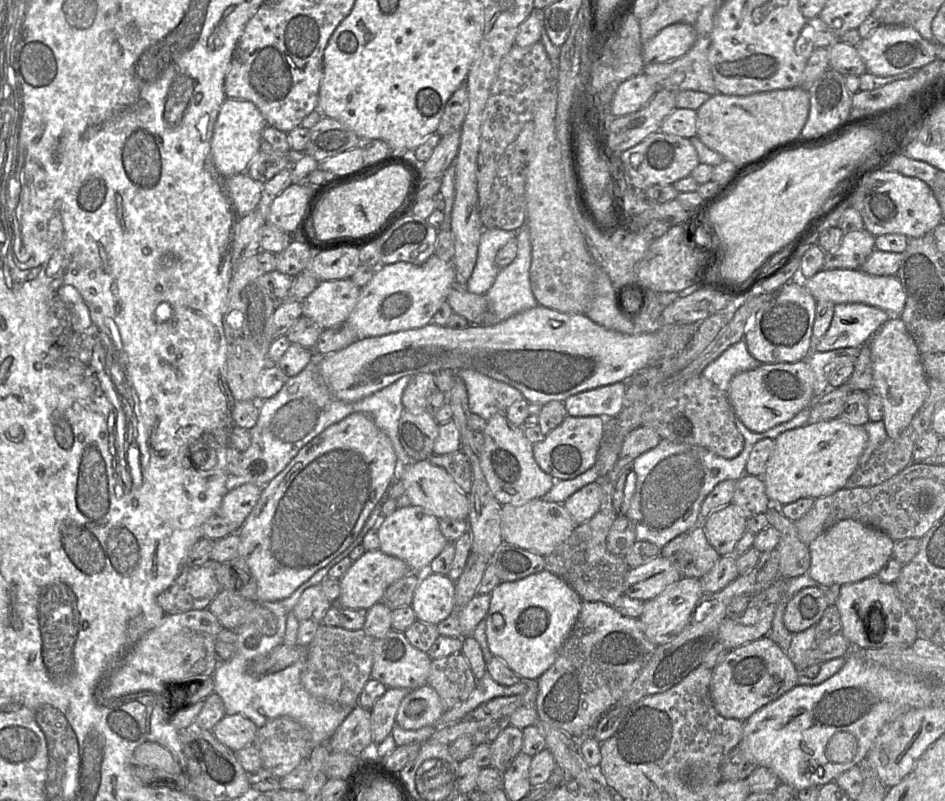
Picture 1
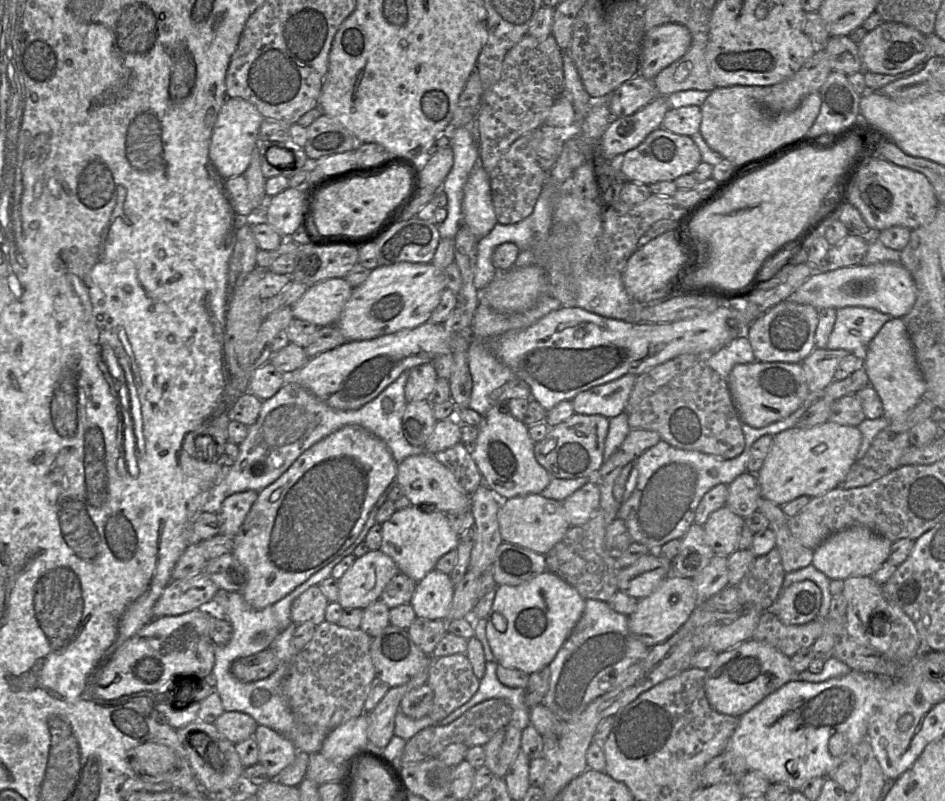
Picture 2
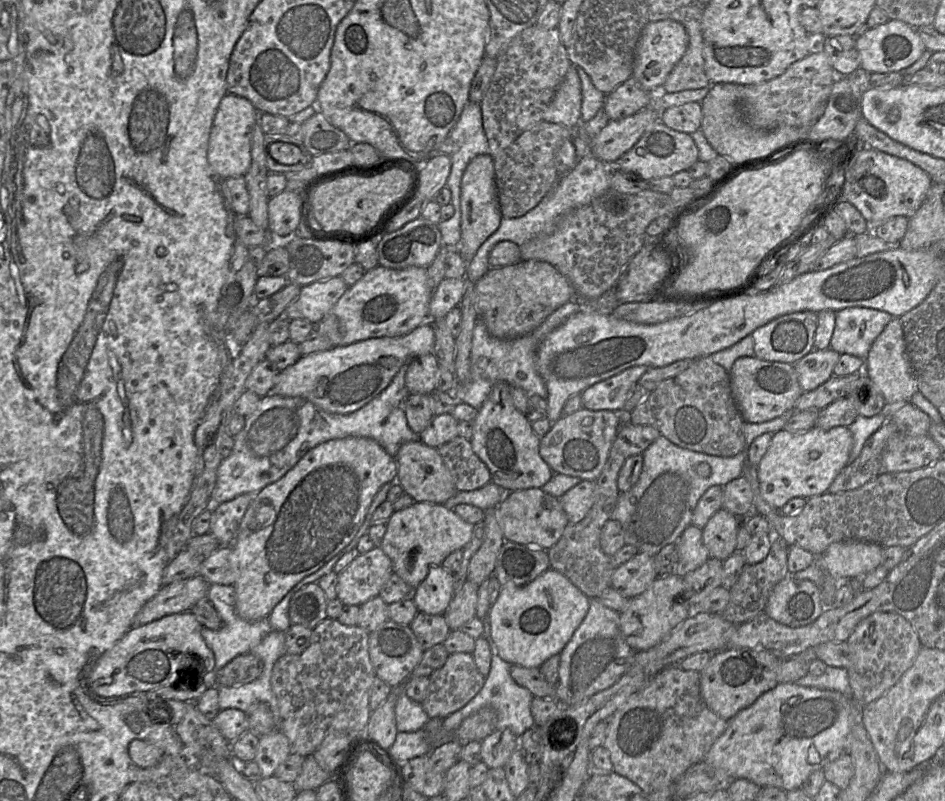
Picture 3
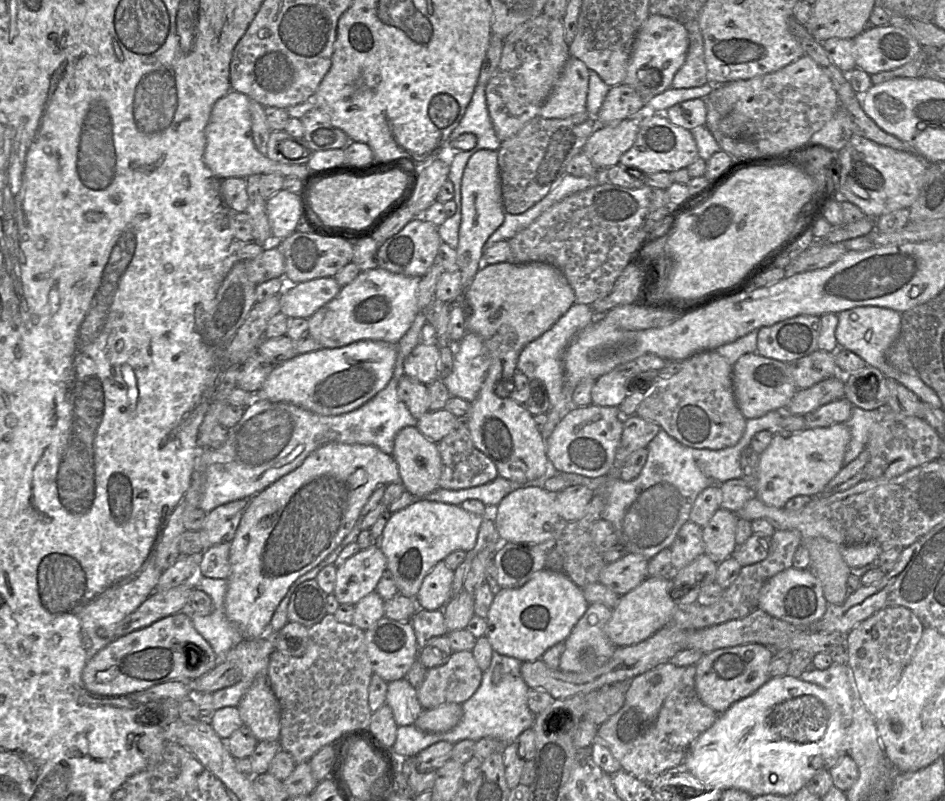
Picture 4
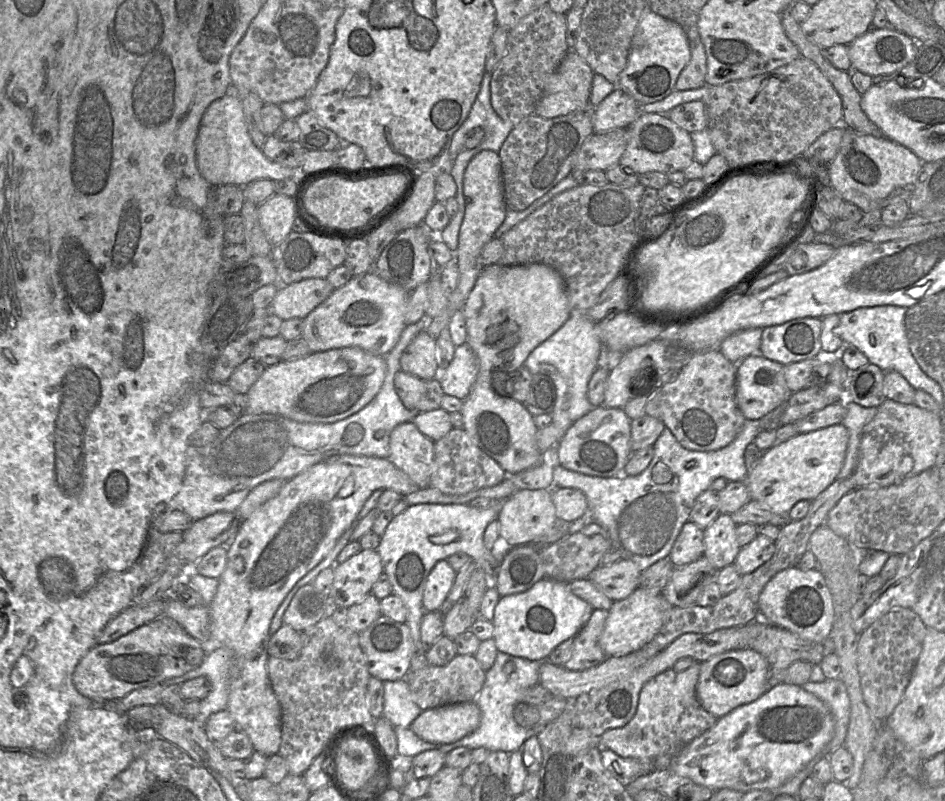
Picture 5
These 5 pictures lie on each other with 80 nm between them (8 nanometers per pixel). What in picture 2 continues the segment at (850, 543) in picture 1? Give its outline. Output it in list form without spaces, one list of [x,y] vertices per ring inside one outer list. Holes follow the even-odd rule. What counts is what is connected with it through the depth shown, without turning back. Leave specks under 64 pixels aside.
[[[853,526],[828,537],[813,550],[812,565],[831,580],[873,575],[890,554],[892,542],[863,526]]]

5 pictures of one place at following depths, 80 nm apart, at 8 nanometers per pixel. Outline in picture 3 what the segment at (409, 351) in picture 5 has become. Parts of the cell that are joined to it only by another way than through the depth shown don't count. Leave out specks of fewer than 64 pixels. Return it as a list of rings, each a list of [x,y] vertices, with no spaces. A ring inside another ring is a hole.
[[[434,353],[415,357],[408,362],[406,388],[410,394],[432,395],[438,381],[439,363]]]

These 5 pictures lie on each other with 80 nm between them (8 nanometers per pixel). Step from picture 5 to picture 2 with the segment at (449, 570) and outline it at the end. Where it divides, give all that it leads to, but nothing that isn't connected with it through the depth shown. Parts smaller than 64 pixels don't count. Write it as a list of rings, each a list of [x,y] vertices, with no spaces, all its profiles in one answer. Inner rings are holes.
[[[431,570],[417,582],[410,604],[419,618],[446,620],[451,609],[455,586],[448,574]]]

